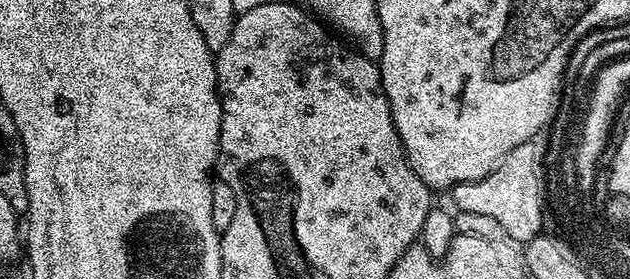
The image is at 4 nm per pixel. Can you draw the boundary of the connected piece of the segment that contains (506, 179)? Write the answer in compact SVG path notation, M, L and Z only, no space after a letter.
M544 134L523 141L507 153L497 168L479 181L463 181L451 188L454 208L467 213L484 213L497 221L515 241L526 244L542 234L541 213L546 210L546 161L547 139Z

